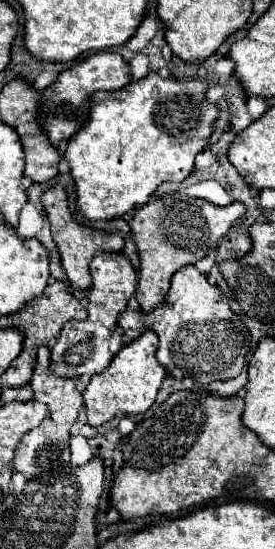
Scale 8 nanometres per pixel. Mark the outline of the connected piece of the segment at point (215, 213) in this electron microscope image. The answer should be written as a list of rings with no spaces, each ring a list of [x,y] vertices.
[[[172,193],[162,199],[150,199],[144,207],[140,207],[130,221],[134,241],[140,251],[140,269],[138,269],[138,287],[136,299],[142,311],[152,311],[160,305],[170,289],[170,279],[178,271],[178,267],[196,263],[204,259],[218,247],[218,241],[228,233],[232,223],[246,213],[244,203],[230,203],[224,207],[212,205],[204,199],[194,199],[182,193]]]

